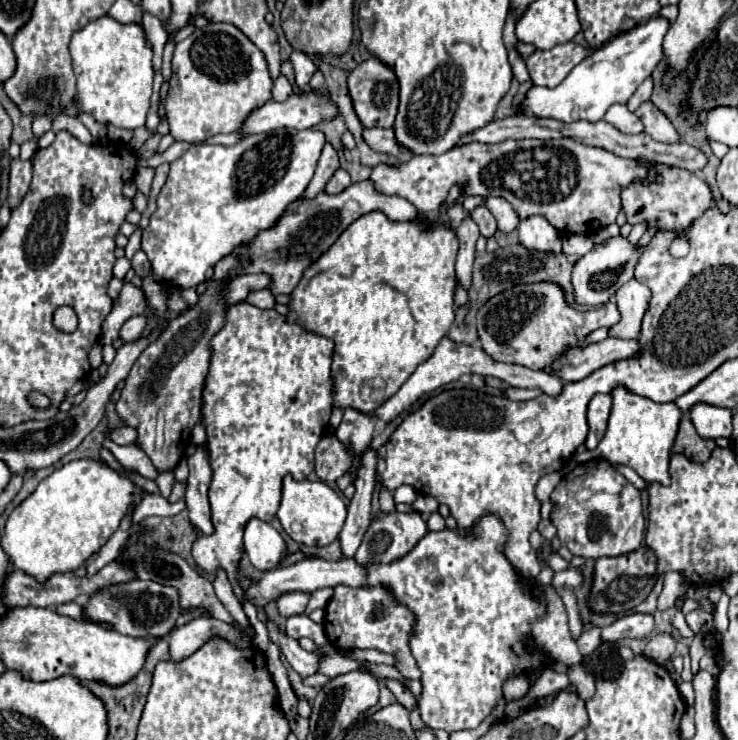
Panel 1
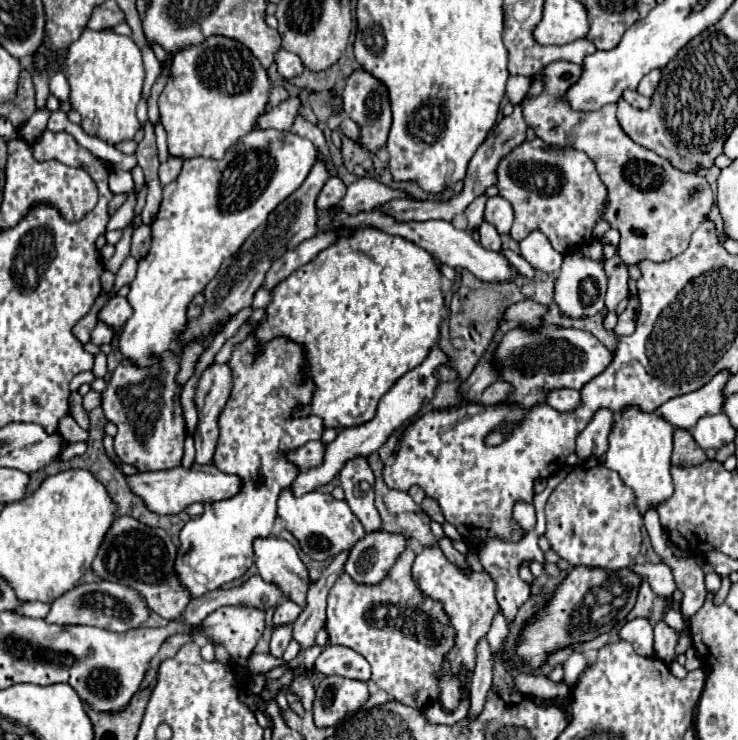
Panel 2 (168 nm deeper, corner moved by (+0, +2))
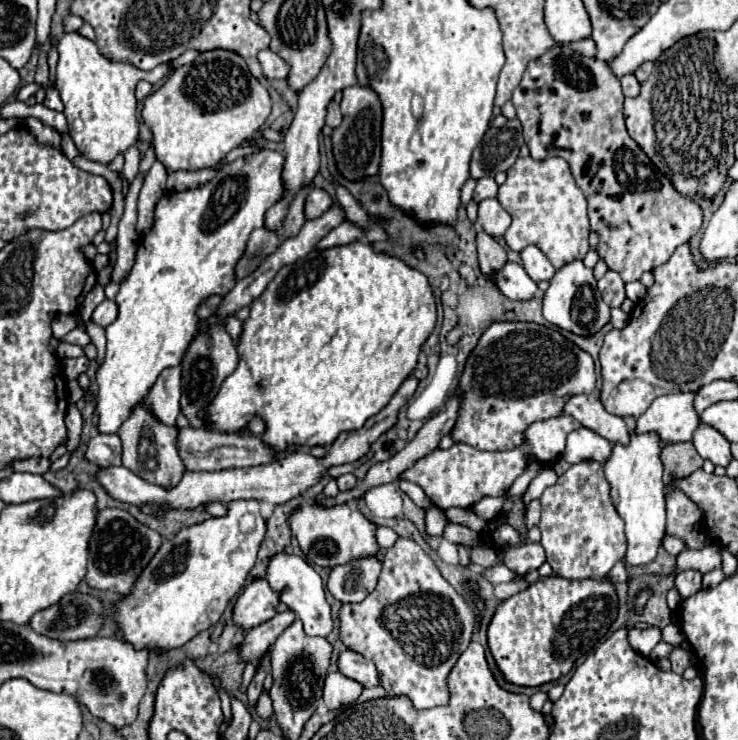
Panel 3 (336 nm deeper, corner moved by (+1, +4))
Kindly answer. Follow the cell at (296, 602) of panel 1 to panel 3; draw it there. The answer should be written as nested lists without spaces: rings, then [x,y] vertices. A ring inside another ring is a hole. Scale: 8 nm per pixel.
[[[283,612],[273,616],[271,620],[243,632],[241,630],[241,642],[239,642],[239,656],[243,662],[253,662],[259,664],[259,656],[263,656],[263,652],[269,652],[269,648],[275,644],[275,640],[279,638],[279,634],[295,620],[295,614]]]

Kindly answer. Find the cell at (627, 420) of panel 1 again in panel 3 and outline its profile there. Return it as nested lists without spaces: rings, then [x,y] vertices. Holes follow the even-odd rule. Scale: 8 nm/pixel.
[[[631,432],[629,446],[613,446],[609,460],[605,462],[605,478],[611,486],[611,502],[625,522],[625,566],[651,564],[665,536],[665,486],[661,482],[663,464],[659,460],[661,444],[657,434],[635,434]]]

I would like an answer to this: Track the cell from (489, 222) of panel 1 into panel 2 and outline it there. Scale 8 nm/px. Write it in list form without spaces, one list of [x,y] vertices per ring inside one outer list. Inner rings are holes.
[[[484,220],[478,232],[480,232],[480,246],[482,248],[486,248],[486,250],[500,250],[502,248],[500,234],[498,234],[498,230],[490,222]]]

